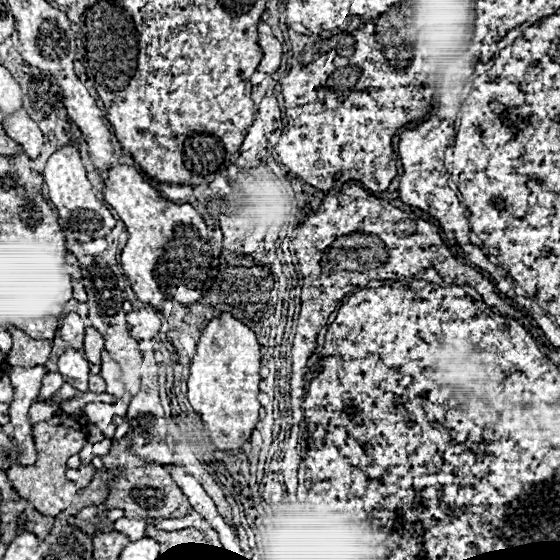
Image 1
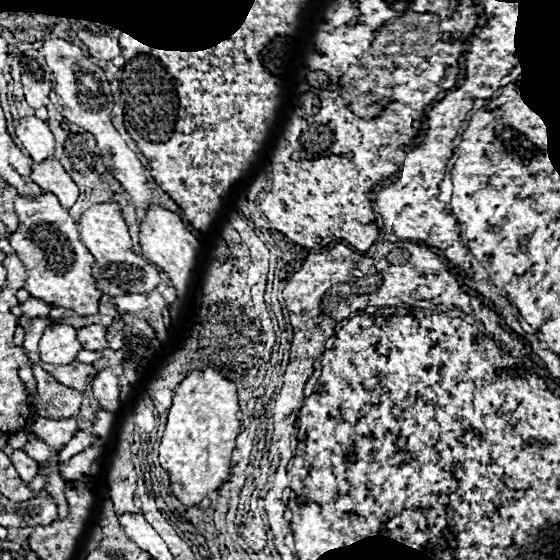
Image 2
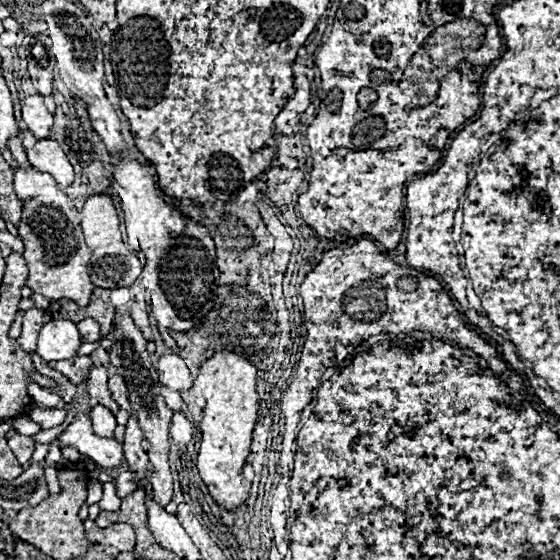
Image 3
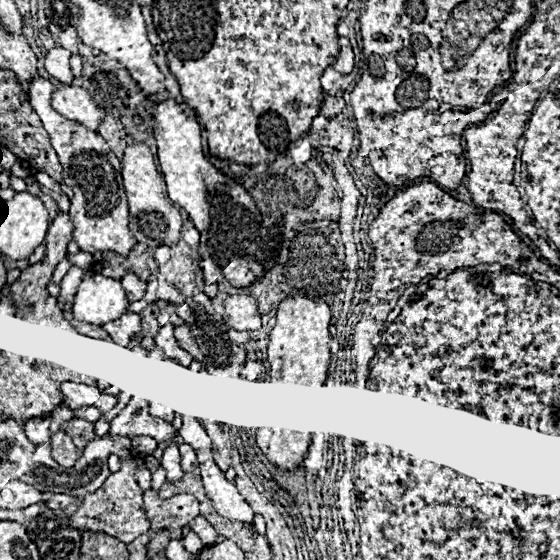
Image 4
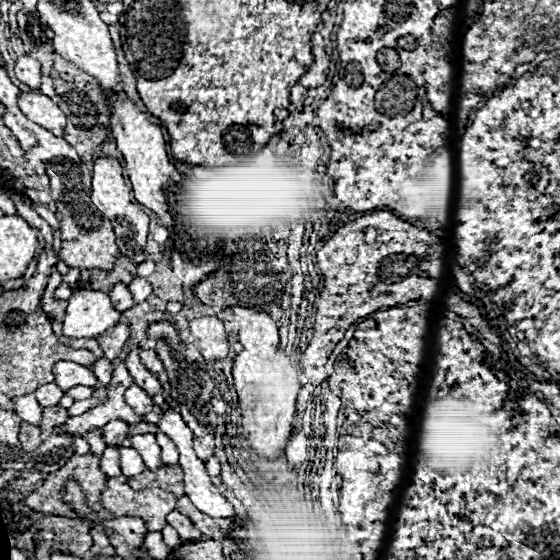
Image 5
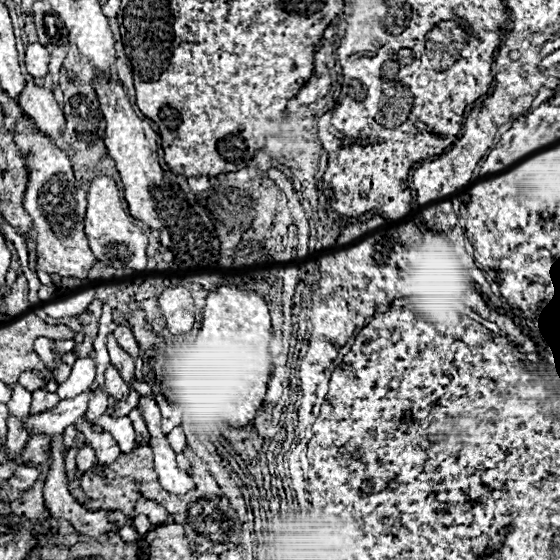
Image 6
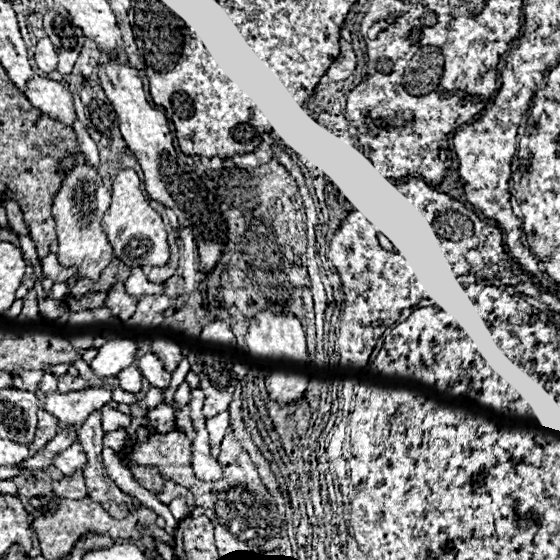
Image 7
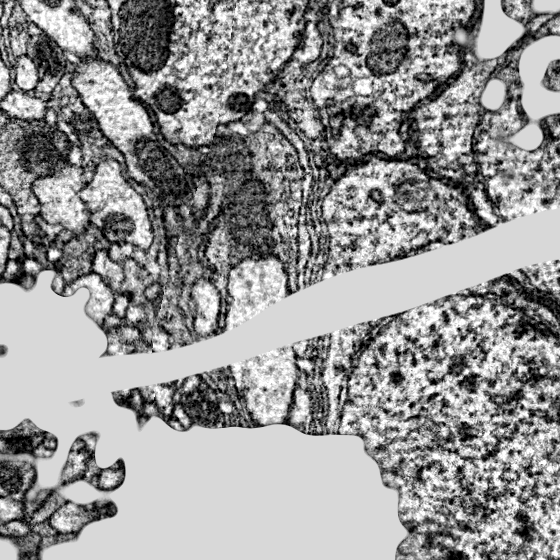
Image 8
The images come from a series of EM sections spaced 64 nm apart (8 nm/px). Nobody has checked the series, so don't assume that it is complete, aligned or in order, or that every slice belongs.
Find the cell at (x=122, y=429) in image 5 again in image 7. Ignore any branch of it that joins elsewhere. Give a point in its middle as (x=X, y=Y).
(x=130, y=380)

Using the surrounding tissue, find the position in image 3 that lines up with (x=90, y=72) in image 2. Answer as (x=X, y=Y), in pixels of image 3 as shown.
(x=85, y=36)

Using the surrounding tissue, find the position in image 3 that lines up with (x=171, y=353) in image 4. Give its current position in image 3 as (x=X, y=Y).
(x=104, y=405)

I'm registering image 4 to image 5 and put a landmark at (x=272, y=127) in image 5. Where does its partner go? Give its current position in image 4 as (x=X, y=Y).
(x=305, y=113)

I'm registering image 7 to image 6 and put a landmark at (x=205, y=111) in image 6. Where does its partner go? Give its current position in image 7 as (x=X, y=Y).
(x=219, y=103)

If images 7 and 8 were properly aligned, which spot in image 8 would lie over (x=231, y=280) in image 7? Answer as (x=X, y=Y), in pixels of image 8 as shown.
(x=218, y=243)

